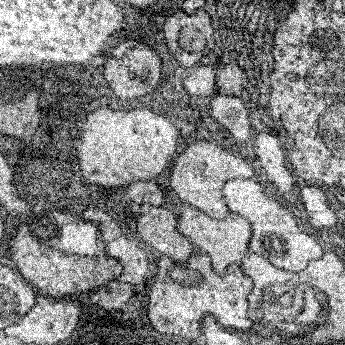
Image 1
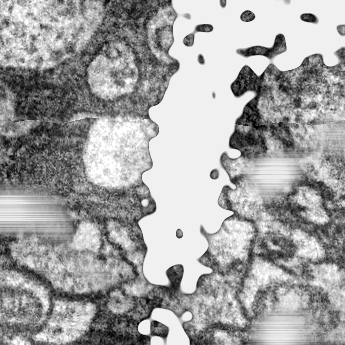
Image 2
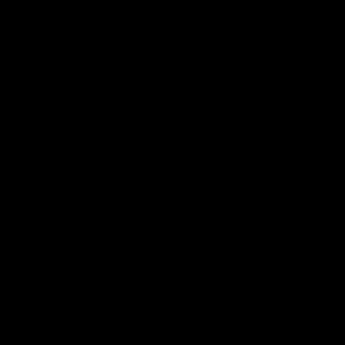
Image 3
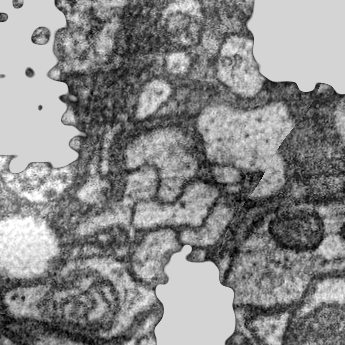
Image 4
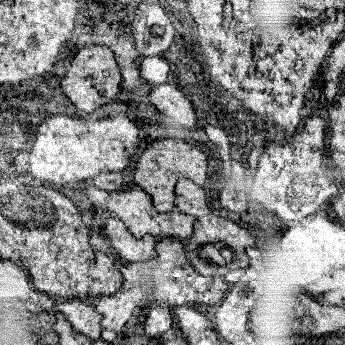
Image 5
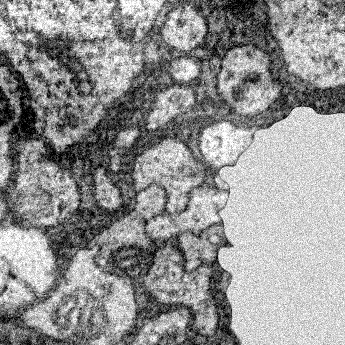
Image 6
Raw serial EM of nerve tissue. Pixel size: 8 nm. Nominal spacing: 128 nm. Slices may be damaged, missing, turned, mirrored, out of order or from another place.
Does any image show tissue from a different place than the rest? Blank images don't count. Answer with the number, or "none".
none

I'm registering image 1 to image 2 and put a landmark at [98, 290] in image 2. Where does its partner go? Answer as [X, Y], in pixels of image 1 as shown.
[85, 290]

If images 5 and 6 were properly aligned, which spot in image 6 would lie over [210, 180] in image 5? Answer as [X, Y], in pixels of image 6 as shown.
[122, 182]

